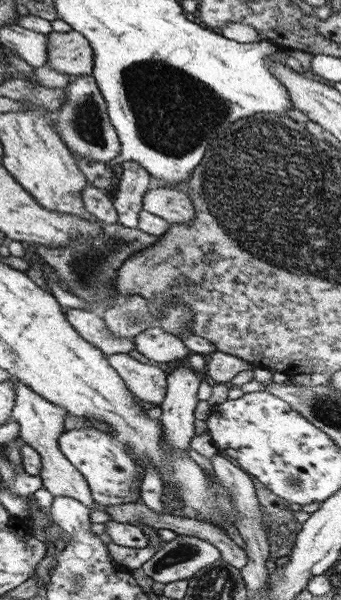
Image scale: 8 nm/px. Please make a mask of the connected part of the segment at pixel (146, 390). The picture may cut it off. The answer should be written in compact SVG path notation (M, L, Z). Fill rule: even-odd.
M125 353L108 357L109 365L117 371L127 387L146 406L160 406L167 393L166 369L154 363L142 363Z

